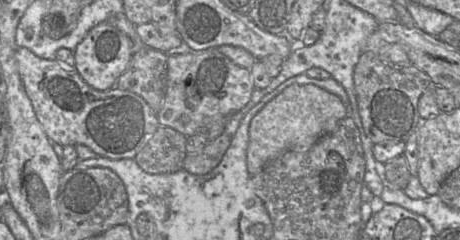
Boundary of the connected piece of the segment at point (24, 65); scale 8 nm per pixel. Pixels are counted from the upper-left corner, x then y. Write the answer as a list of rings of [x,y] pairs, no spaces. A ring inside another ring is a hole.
[[[24,47],[17,48],[16,60],[35,115],[53,143],[84,145],[110,159],[134,159],[160,126],[156,113],[135,93],[116,86],[109,90],[96,90],[74,68],[65,67],[55,59],[42,59]]]

